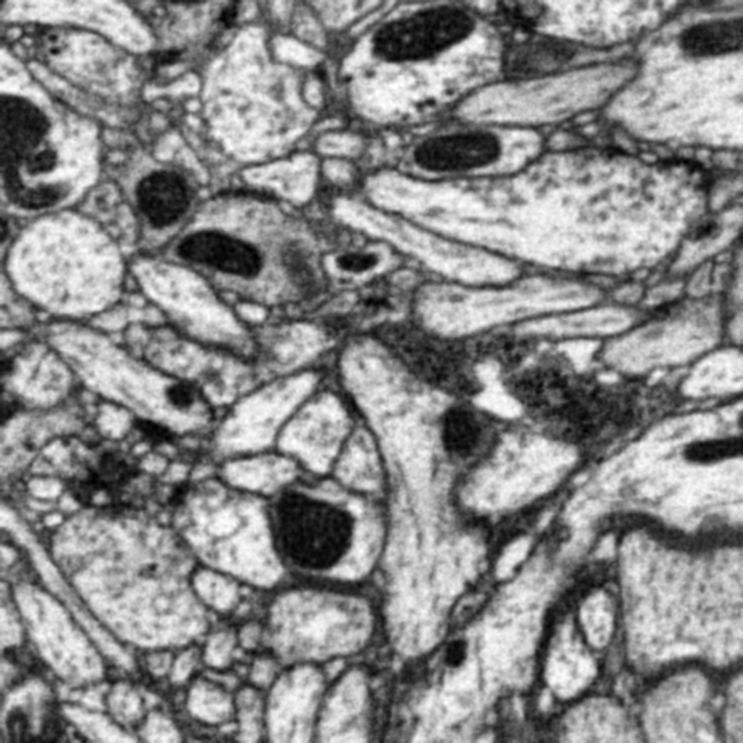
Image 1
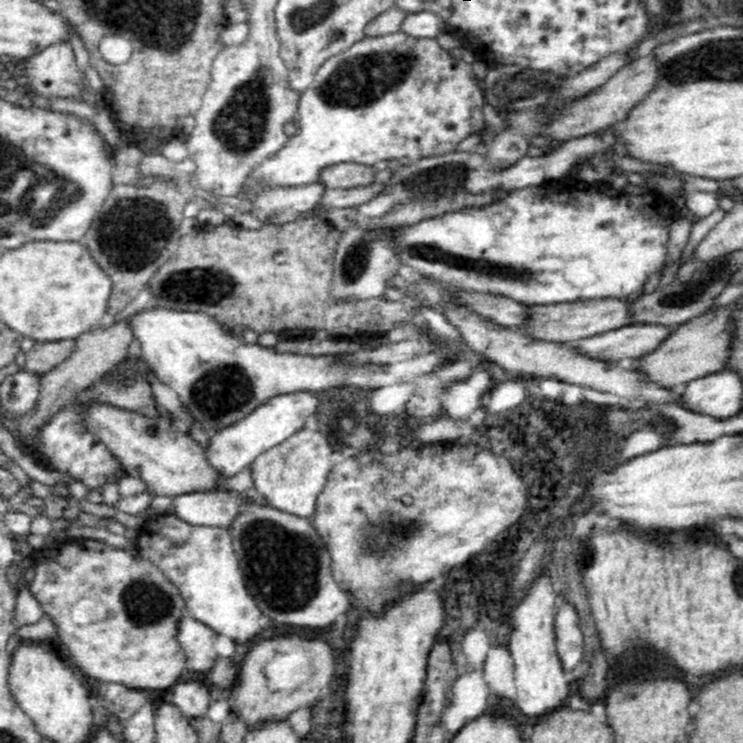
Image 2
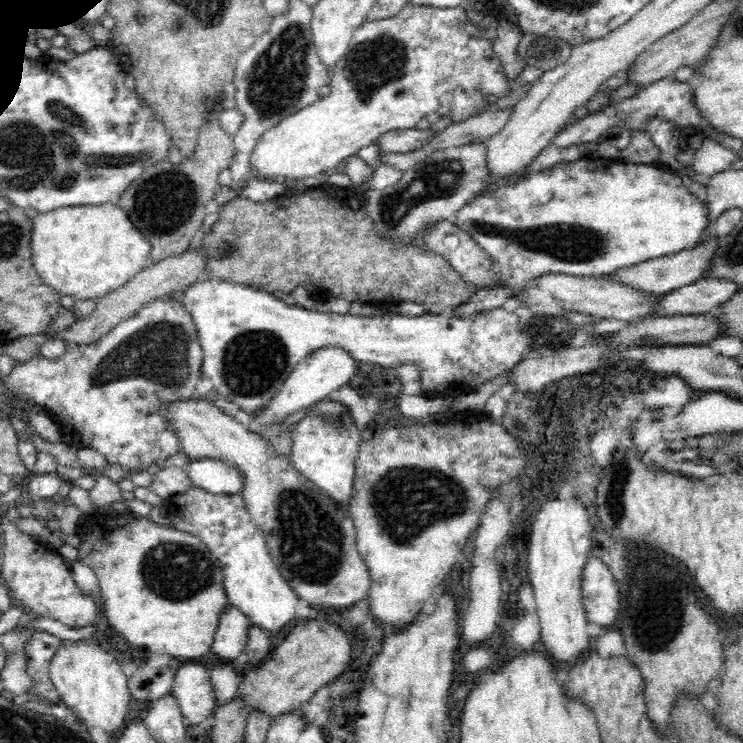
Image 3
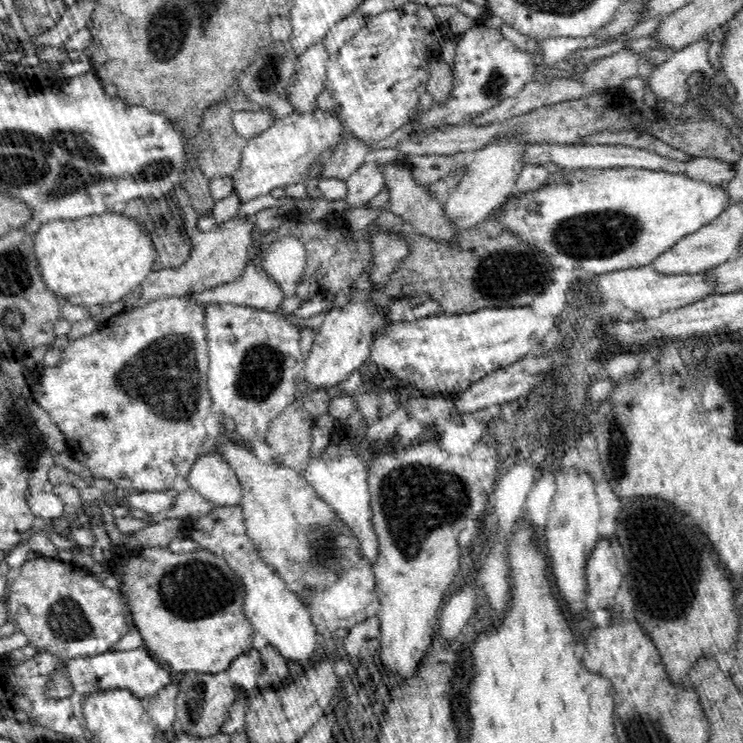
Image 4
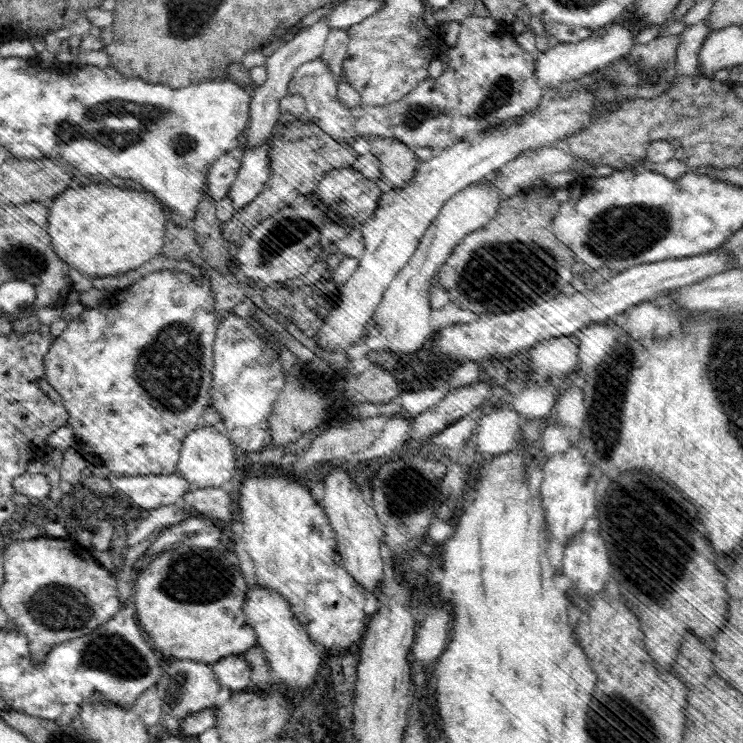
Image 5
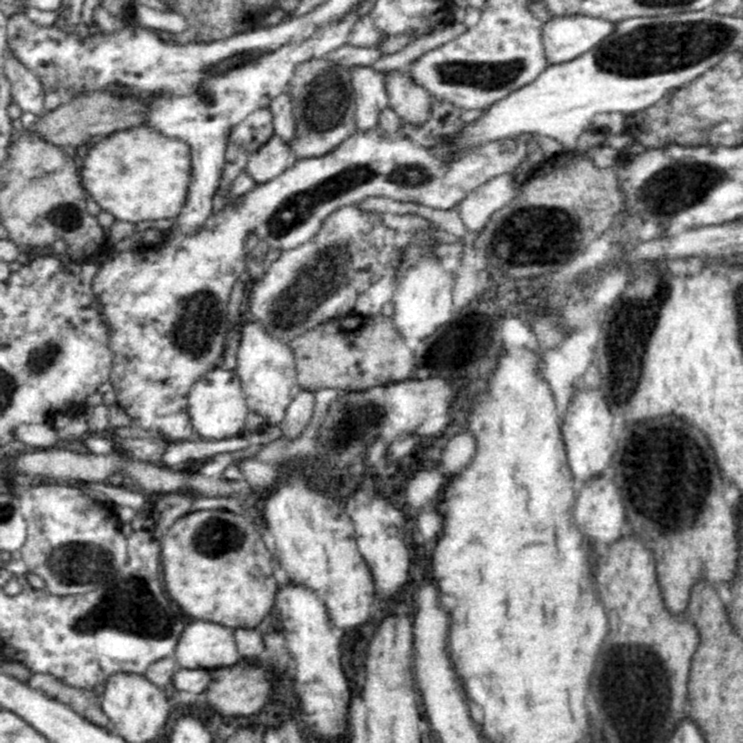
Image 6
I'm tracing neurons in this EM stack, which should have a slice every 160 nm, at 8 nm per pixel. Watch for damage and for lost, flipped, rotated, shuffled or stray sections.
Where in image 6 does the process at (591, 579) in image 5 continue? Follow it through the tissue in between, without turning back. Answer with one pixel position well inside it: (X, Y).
(598, 512)

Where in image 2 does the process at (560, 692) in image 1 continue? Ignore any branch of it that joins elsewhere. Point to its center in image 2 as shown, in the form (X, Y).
(540, 686)

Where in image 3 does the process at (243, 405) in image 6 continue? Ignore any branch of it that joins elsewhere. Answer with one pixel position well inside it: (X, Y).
(216, 477)

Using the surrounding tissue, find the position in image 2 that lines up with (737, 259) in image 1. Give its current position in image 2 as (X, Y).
(708, 291)

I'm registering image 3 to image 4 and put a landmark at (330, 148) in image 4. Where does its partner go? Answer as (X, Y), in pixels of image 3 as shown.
(339, 141)

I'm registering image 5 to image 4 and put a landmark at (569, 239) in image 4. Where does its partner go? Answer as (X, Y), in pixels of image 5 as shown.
(573, 242)

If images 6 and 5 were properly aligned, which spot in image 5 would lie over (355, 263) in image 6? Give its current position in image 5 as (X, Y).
(332, 302)

